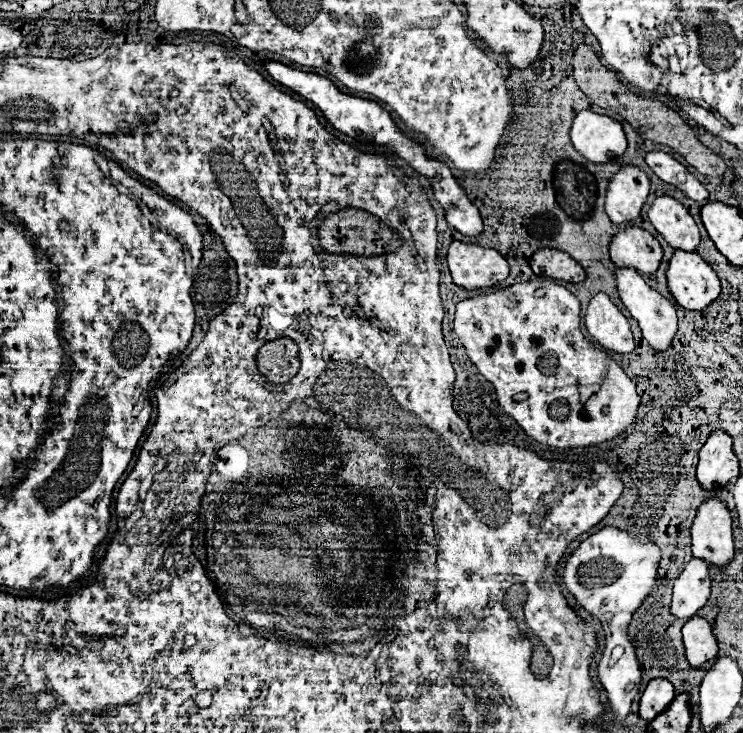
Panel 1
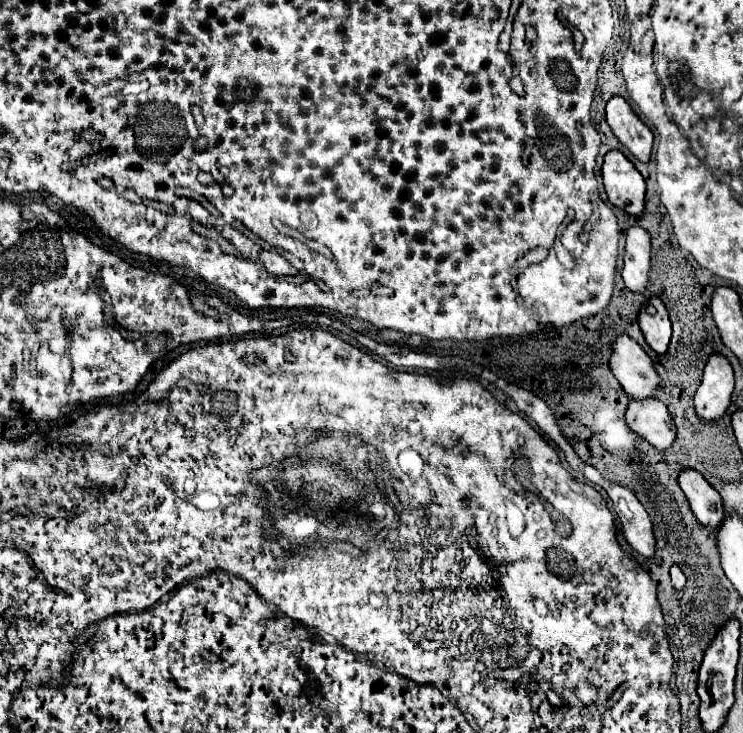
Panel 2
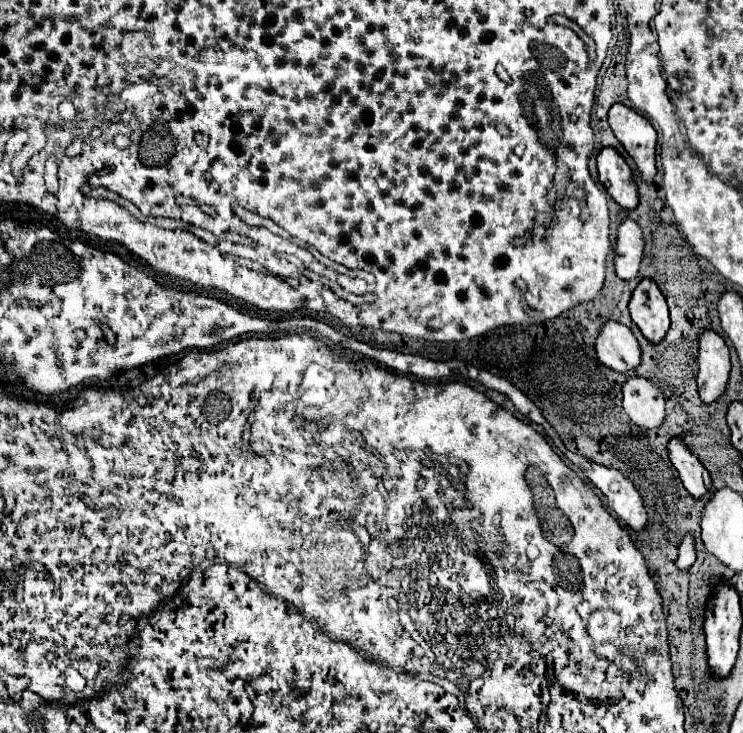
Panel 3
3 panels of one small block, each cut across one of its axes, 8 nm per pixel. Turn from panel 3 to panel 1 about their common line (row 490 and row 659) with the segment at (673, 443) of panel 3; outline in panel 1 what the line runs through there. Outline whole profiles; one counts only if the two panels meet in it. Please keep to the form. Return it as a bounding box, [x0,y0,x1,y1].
[682,616,718,666]

